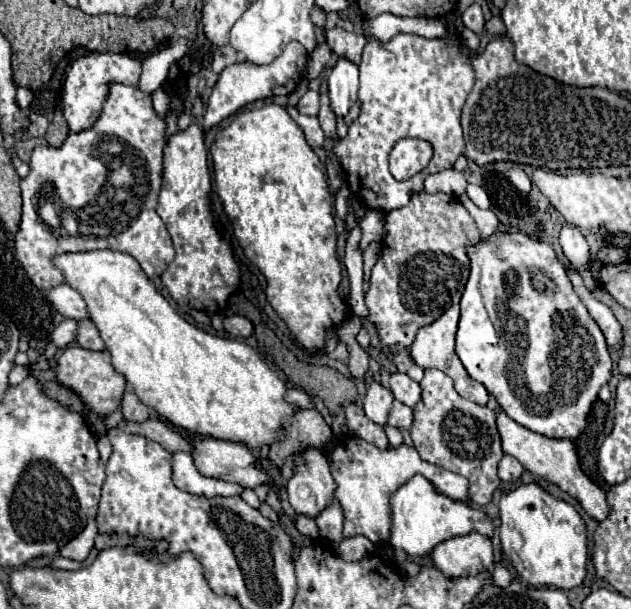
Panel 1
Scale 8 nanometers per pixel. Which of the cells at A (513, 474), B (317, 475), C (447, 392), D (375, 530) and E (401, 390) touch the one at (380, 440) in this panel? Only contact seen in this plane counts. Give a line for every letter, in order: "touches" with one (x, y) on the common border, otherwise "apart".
A: apart
B: apart
C: apart
D: touches (369, 442)
E: apart

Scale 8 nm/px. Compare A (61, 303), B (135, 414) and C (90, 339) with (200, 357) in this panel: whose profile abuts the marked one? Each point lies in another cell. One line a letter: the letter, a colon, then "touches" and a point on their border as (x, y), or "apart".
A: touches (80, 295)
B: touches (140, 399)
C: touches (98, 332)

